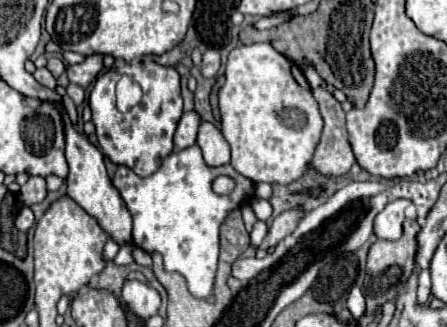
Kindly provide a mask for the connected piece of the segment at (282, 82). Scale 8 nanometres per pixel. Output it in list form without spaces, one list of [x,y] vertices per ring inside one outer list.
[[[268,43],[240,45],[228,55],[226,63],[226,81],[218,89],[218,107],[220,107],[220,129],[224,139],[232,149],[232,167],[246,179],[258,183],[280,183],[288,185],[300,179],[308,171],[308,163],[316,151],[322,133],[322,117],[318,113],[318,103],[310,91],[310,85],[304,79],[300,67],[288,61]]]

